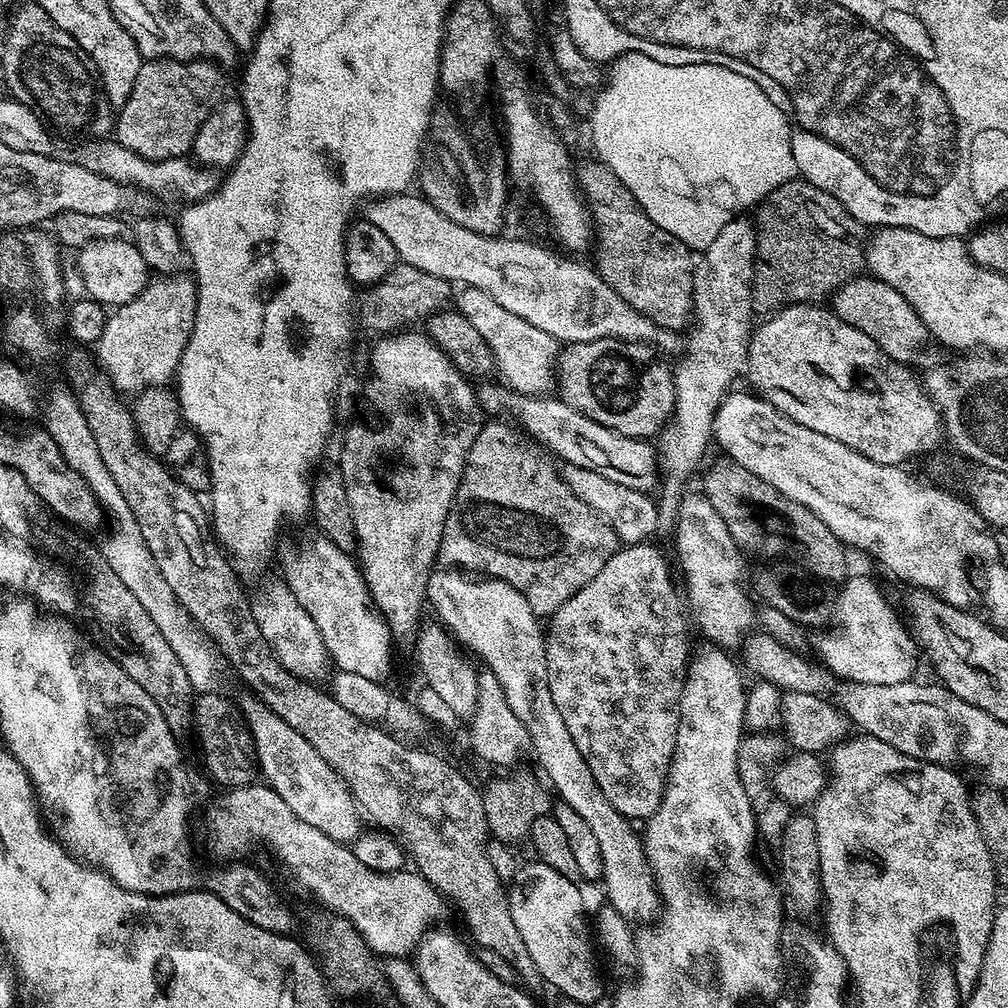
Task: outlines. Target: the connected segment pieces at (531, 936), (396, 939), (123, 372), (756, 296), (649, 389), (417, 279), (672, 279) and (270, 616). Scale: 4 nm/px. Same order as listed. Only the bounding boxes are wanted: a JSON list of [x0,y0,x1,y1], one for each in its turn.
[[508,862,605,1004],[204,783,446,958],[94,275,197,394],[752,178,866,314],[555,338,676,437],[358,262,454,334],[578,162,696,332],[250,579,330,682]]

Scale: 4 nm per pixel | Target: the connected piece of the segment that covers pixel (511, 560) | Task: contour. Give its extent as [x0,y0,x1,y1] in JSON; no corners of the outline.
[438,418,618,618]

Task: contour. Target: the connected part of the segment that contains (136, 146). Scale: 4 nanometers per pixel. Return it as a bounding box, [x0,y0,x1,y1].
[114,60,224,160]

